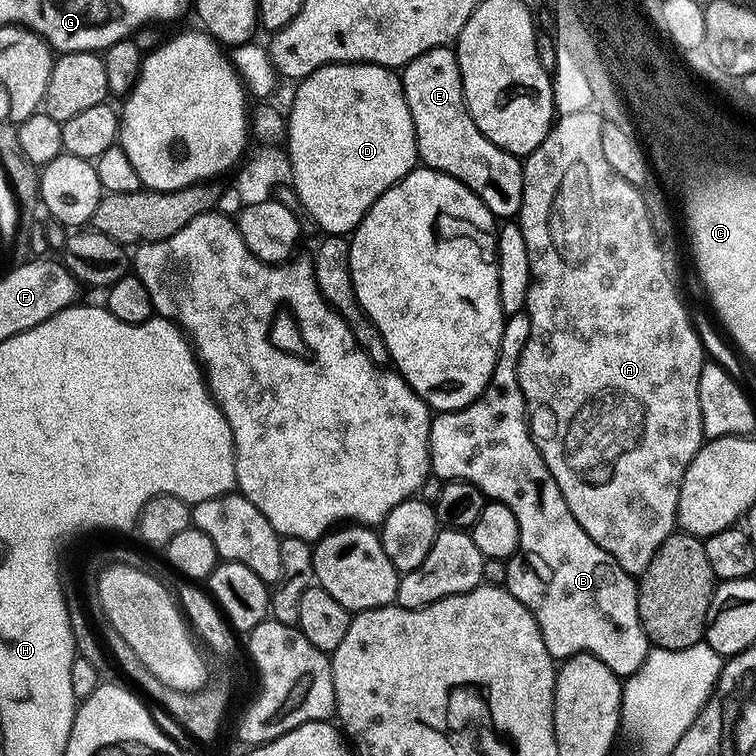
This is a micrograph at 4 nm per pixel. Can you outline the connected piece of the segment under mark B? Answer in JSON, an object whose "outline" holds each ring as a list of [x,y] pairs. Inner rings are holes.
{"outline":[[[520,510],[517,511],[516,517],[520,523],[520,538],[523,547],[532,548],[532,552],[526,553],[524,560],[516,560],[509,566],[506,587],[508,591],[514,594],[514,598],[518,598],[518,602],[522,602],[522,606],[526,606],[526,610],[532,612],[541,628],[542,638],[545,639],[549,654],[556,662],[569,660],[572,656],[593,656],[602,662],[606,662],[606,666],[610,666],[610,670],[618,677],[631,678],[635,676],[639,668],[646,662],[650,651],[650,637],[644,629],[644,623],[640,617],[640,589],[637,577],[628,572],[622,565],[617,564],[616,559],[610,553],[598,547],[590,538],[590,534],[586,534],[580,529],[580,523],[572,516],[560,520],[555,510],[549,510],[549,512],[523,512]]]}

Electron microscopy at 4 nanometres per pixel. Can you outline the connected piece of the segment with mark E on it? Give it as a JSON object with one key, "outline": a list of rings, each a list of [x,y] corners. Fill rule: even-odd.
{"outline":[[[451,47],[435,48],[433,52],[427,52],[425,56],[418,57],[414,63],[403,69],[402,83],[414,118],[419,159],[435,172],[445,172],[448,176],[462,181],[480,199],[485,209],[489,208],[494,215],[501,216],[501,221],[515,221],[524,208],[525,165],[515,156],[504,152],[494,142],[488,141],[472,120],[465,100],[457,53]]]}

